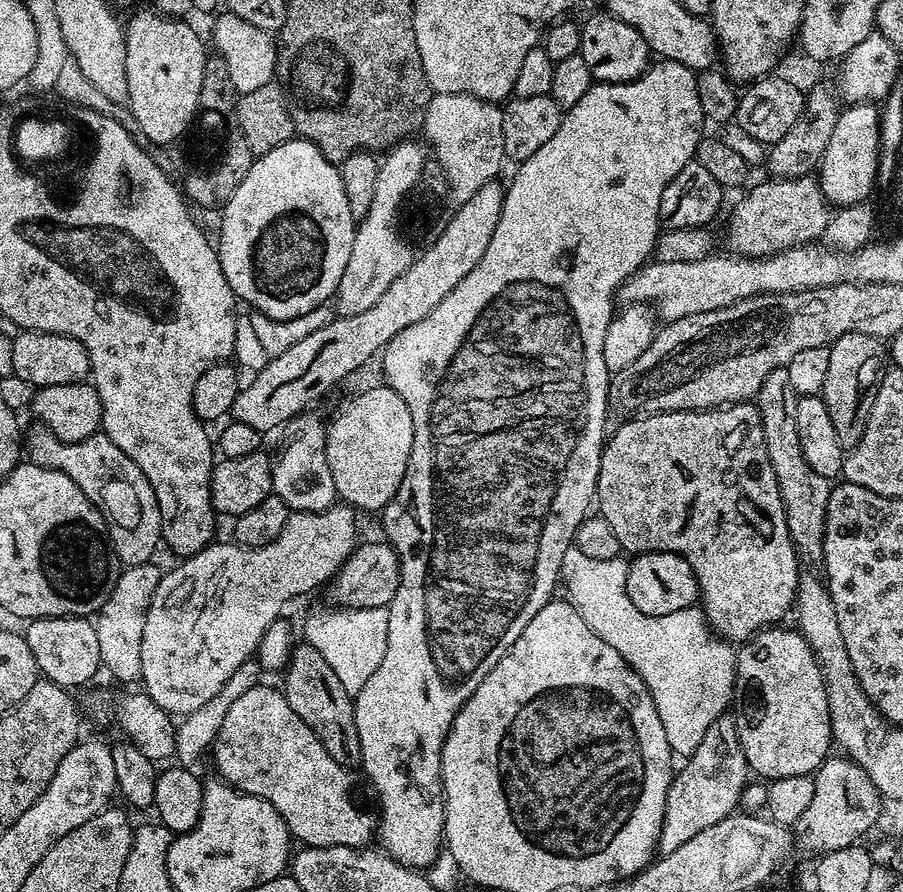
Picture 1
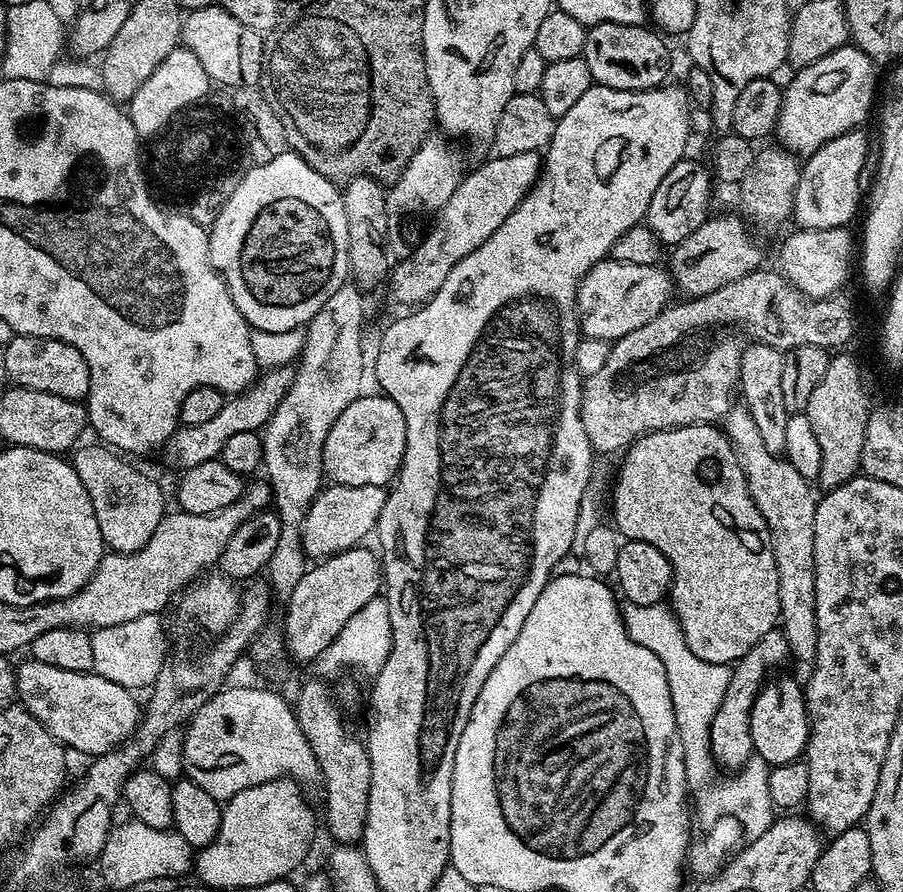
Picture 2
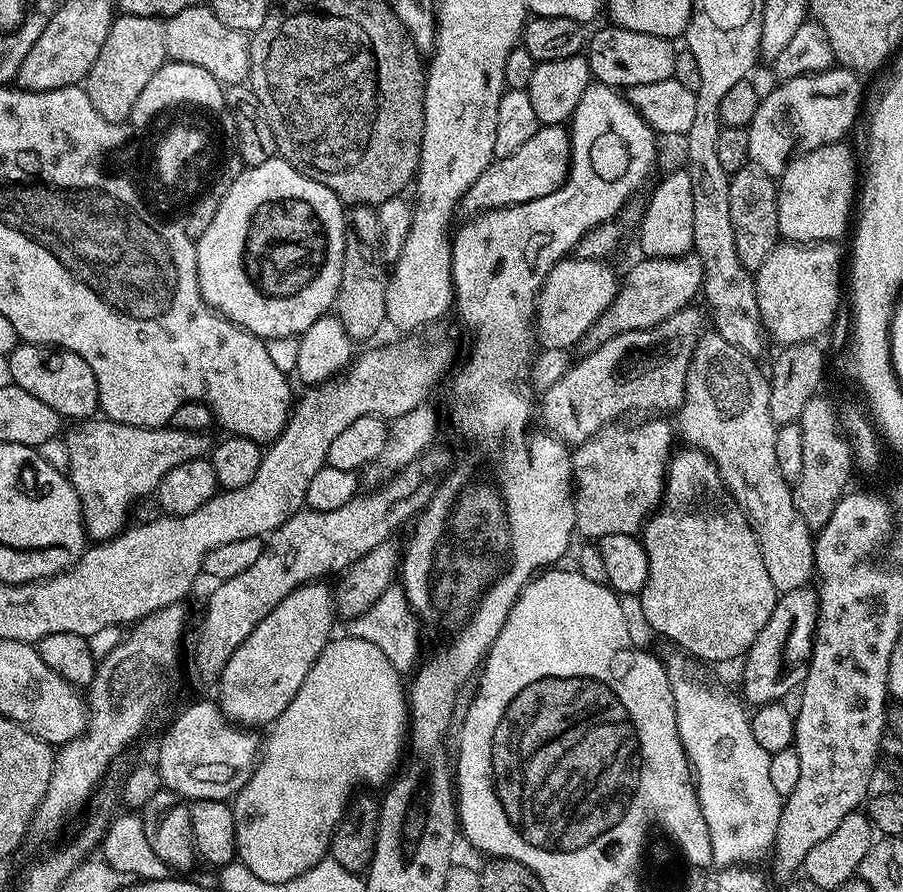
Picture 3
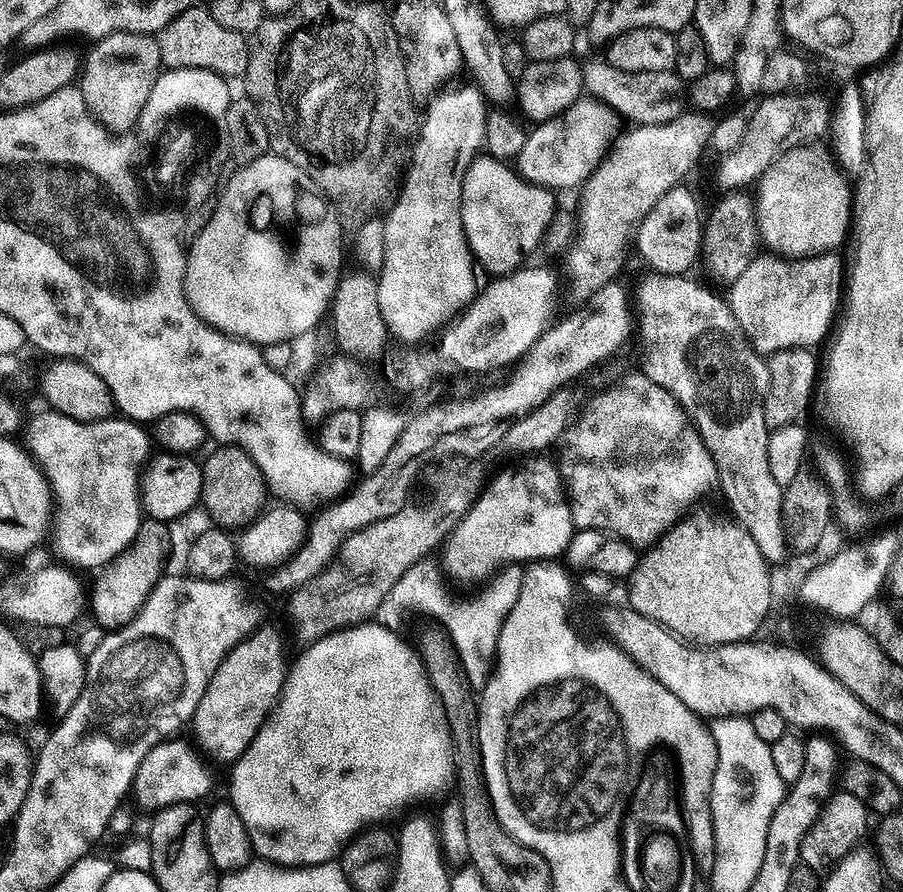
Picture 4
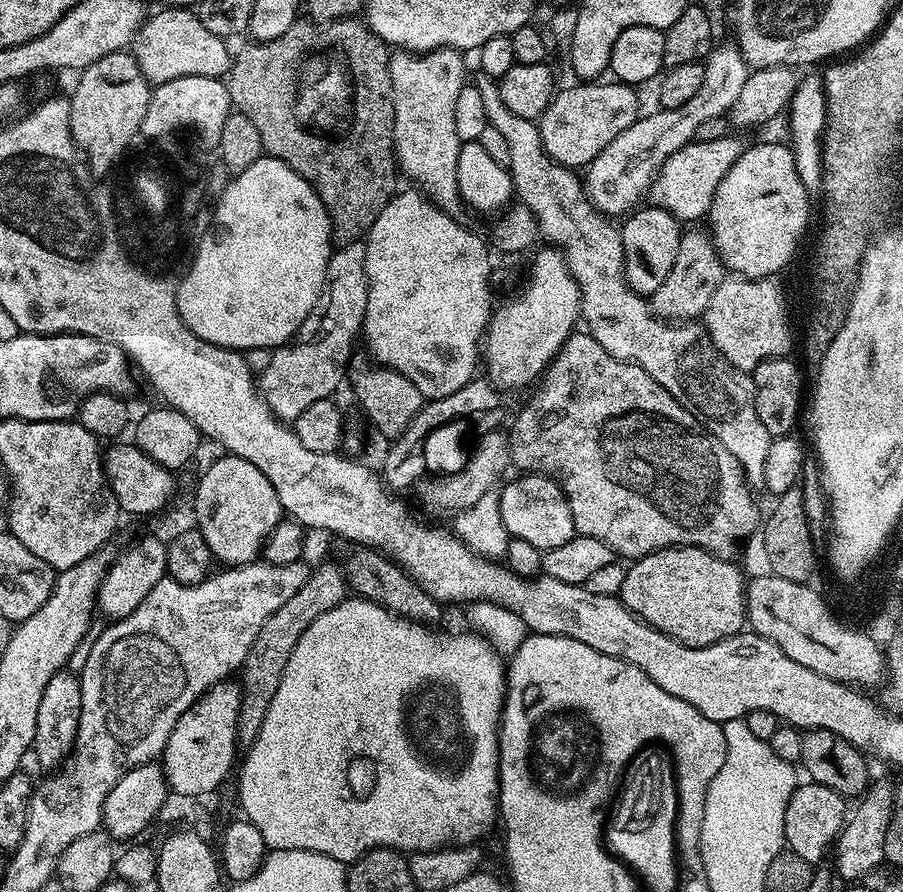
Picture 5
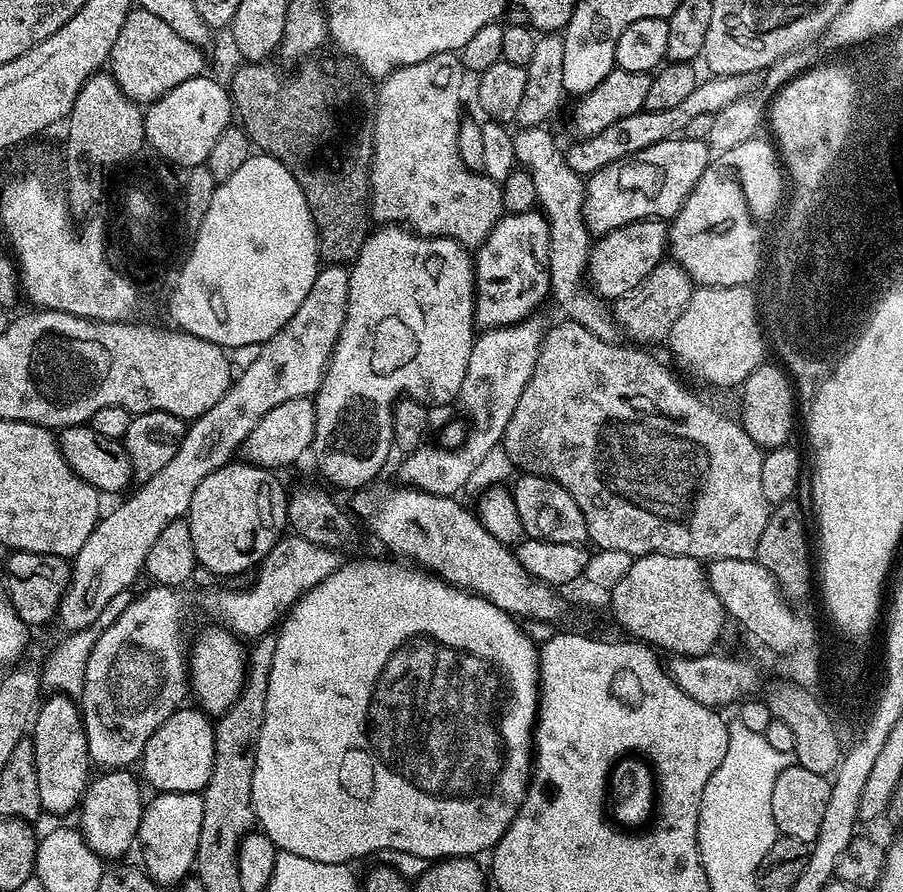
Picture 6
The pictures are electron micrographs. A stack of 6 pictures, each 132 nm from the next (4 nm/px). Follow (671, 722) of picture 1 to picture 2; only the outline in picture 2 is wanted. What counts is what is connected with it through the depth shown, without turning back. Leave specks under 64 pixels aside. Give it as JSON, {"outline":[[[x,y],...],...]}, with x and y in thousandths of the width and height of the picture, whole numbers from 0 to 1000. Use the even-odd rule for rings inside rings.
{"outline":[[[692,676],[689,689],[697,715],[707,724],[715,724],[715,729],[729,733],[729,742],[733,742],[738,751],[738,765],[742,765],[742,783],[746,787],[746,805],[755,827],[760,872],[769,897],[771,892],[776,925],[783,926],[801,915],[807,915],[819,923],[825,938],[848,935],[857,918],[857,907],[850,880],[853,858],[844,849],[834,846],[814,868],[803,869],[806,870],[803,874],[788,876],[794,862],[786,836],[786,814],[791,809],[791,800],[795,800],[795,791],[800,791],[811,749],[805,744],[777,742],[777,738],[760,724],[752,697],[734,676],[720,679]]]}

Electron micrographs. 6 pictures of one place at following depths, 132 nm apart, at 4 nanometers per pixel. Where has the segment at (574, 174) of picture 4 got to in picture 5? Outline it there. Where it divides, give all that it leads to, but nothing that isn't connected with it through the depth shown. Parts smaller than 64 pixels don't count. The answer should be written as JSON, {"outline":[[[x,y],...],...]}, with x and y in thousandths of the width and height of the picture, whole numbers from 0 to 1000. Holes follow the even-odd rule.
{"outline":[[[638,92],[635,99],[625,99],[611,109],[611,118],[604,123],[596,136],[598,154],[607,176],[625,188],[646,189],[689,146],[709,133],[711,122],[704,109],[705,100],[699,94],[677,92]]]}

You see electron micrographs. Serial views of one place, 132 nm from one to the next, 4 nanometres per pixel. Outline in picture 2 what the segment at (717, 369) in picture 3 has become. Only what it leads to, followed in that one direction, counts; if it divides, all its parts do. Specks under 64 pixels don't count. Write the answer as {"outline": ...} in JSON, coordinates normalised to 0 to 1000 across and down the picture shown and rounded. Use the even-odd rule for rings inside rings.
{"outline":[[[812,455],[807,459],[805,466],[801,467],[800,471],[800,483],[806,490],[806,494],[811,497],[811,502],[815,506],[819,521],[824,524],[831,554],[835,558],[844,581],[848,581],[850,593],[855,600],[855,615],[862,639],[864,695],[876,739],[878,741],[887,740],[891,747],[898,746],[904,739],[904,725],[906,724],[904,670],[901,668],[901,576],[906,561],[903,555],[899,557],[900,544],[890,538],[888,531],[884,531],[884,527],[876,525],[872,516],[850,503],[848,496],[844,496],[844,487],[839,484],[839,478],[835,475],[835,469],[826,456]]]}

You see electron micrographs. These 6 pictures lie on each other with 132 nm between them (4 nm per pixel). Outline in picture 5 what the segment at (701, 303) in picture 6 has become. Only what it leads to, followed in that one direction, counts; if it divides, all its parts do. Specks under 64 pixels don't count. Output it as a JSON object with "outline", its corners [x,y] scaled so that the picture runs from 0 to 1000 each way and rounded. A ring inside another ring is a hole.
{"outline":[[[814,312],[808,318],[800,316],[791,325],[777,362],[791,388],[817,415],[832,419],[846,404],[856,399],[872,400],[877,390],[875,342],[856,323],[855,312]]]}

